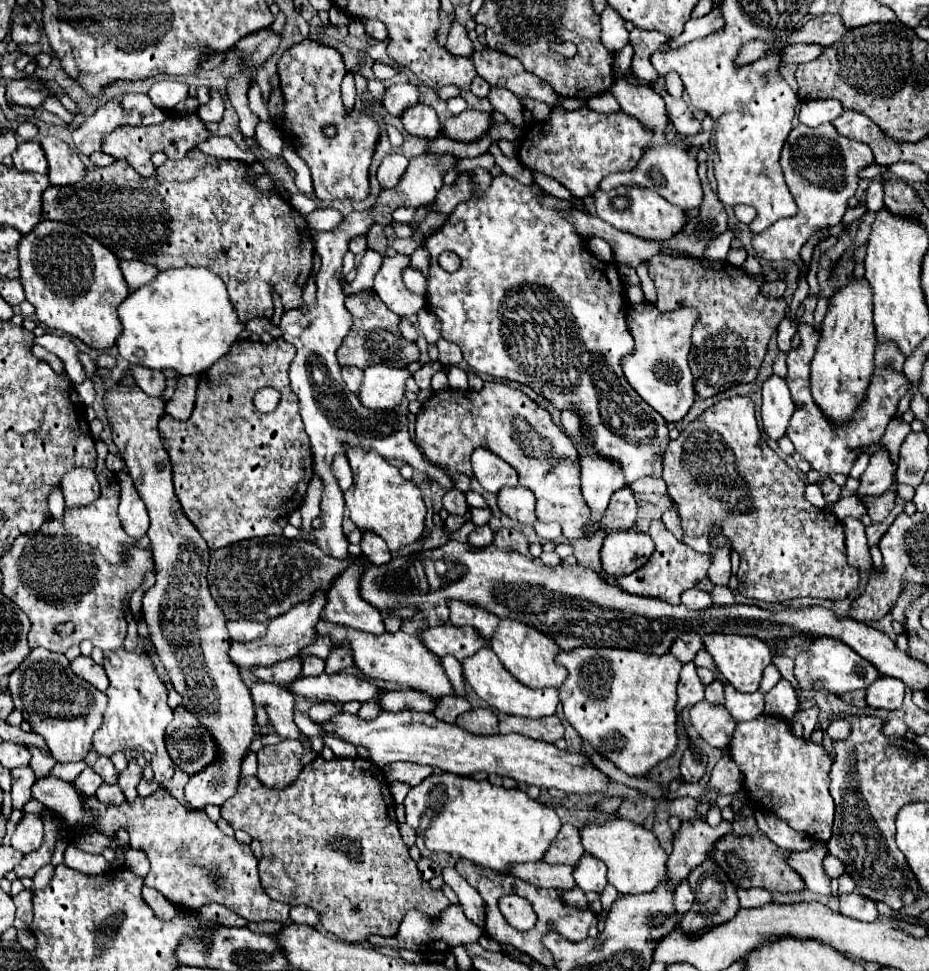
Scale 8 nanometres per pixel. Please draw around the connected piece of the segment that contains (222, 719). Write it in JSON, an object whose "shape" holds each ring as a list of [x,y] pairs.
{"shape":[[[114,386],[112,392],[106,392],[106,412],[112,426],[112,440],[120,450],[120,456],[124,458],[128,476],[134,482],[134,488],[138,490],[142,502],[146,504],[148,516],[150,516],[150,548],[156,562],[156,584],[144,592],[142,600],[142,614],[150,628],[152,644],[156,646],[156,654],[160,656],[160,662],[174,686],[174,690],[182,696],[182,704],[188,712],[192,712],[200,724],[212,734],[212,740],[218,748],[216,760],[202,768],[200,772],[190,776],[190,782],[186,784],[186,806],[200,810],[206,804],[222,806],[230,796],[234,796],[238,782],[240,782],[240,766],[248,752],[250,742],[254,740],[254,704],[248,686],[242,682],[238,668],[230,664],[228,648],[230,648],[230,636],[226,630],[226,616],[214,602],[208,590],[206,572],[210,562],[210,548],[198,534],[198,530],[186,520],[178,498],[174,496],[172,486],[172,472],[170,472],[170,460],[166,456],[166,450],[158,436],[158,422],[164,416],[166,402],[162,398],[150,398],[146,396],[138,386],[124,388]]]}

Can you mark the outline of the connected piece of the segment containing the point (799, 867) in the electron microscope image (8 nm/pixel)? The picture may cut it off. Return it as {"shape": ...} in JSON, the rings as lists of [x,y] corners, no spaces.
{"shape":[[[814,842],[814,848],[806,852],[790,852],[786,860],[792,866],[792,870],[804,880],[806,888],[810,888],[812,892],[830,896],[830,878],[824,874],[824,868],[822,868],[822,858],[826,854],[828,854],[828,848],[824,844]]]}

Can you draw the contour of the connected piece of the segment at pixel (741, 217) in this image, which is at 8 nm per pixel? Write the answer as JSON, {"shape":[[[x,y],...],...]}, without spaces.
{"shape":[[[740,204],[733,208],[738,221],[741,223],[750,224],[756,216],[755,209],[750,206]]]}

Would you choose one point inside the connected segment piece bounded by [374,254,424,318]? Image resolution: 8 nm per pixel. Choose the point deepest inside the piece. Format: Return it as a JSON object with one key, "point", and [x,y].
{"point":[388,285]}

